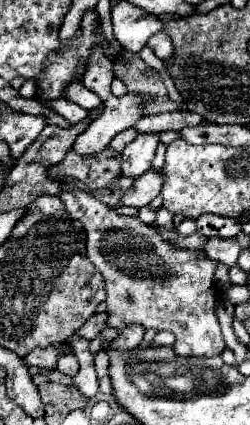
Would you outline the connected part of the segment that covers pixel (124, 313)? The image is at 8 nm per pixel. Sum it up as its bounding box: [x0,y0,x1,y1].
[60,182,226,358]

